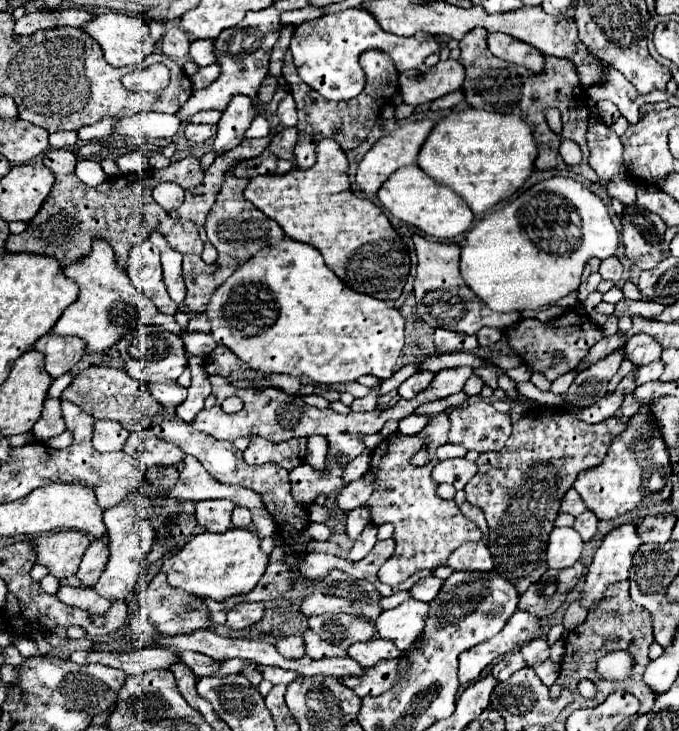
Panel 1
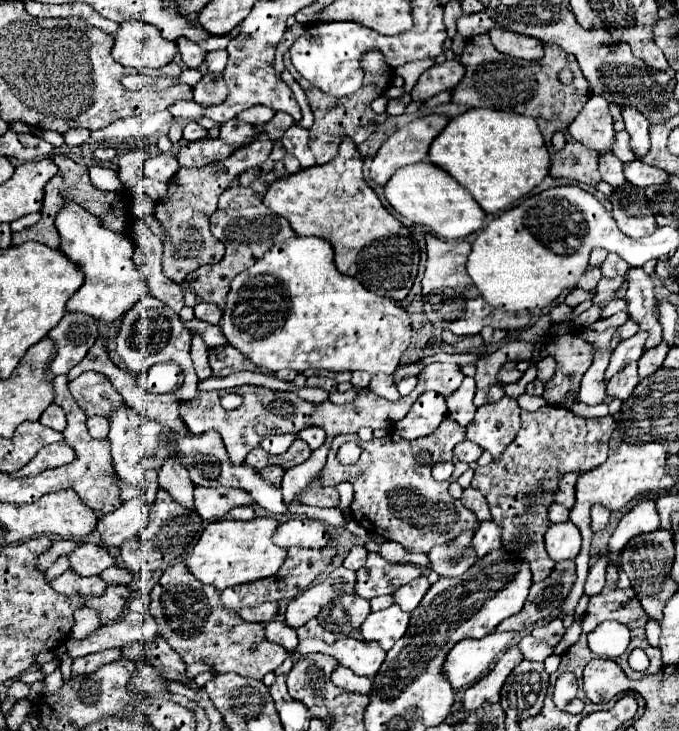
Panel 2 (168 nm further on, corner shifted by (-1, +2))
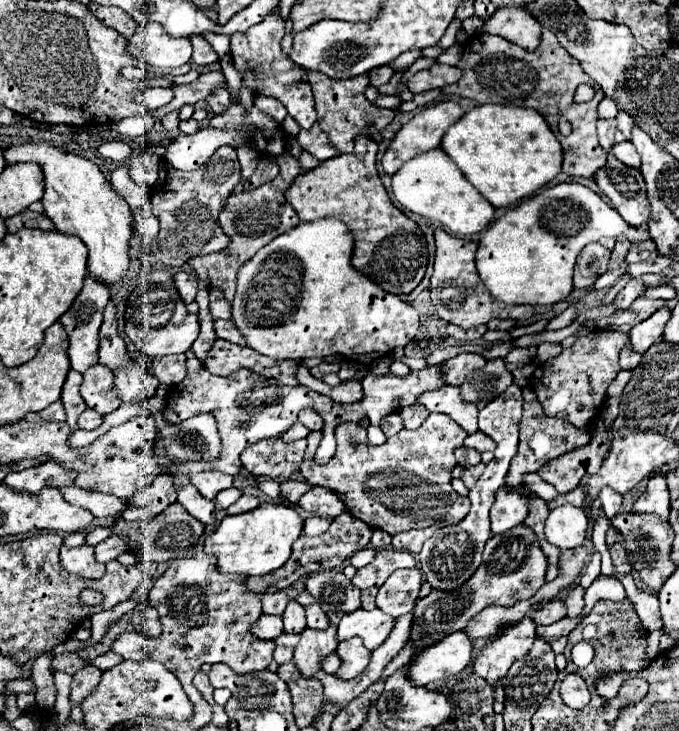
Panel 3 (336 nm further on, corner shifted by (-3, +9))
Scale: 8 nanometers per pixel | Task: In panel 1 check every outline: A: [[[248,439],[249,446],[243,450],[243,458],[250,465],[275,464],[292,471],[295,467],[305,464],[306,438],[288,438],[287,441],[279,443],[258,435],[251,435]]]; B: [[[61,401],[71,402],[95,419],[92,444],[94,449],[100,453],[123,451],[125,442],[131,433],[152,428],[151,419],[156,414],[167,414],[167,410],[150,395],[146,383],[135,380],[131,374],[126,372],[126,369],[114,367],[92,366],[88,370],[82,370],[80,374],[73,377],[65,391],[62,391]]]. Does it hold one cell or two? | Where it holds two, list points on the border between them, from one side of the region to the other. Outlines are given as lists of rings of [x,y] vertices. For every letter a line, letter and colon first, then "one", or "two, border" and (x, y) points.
A: one
B: two, border (95, 420), (114, 420), (131, 432)

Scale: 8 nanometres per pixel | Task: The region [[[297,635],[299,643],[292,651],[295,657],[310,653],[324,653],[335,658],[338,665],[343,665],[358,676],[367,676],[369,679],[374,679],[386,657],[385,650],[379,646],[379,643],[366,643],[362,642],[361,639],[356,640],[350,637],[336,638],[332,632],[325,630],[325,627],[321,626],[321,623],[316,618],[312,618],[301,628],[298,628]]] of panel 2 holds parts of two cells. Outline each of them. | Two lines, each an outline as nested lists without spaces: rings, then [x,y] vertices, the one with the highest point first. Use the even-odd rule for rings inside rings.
[[[312,618],[312,620],[309,620],[309,622],[301,626],[301,628],[298,628],[297,635],[300,640],[318,639],[329,645],[333,644],[337,639],[332,632],[325,630],[325,627],[321,626],[321,623],[319,623],[316,618]]]
[[[350,637],[337,638],[330,645],[318,639],[299,639],[299,643],[292,651],[295,657],[310,653],[332,656],[338,665],[343,665],[358,676],[367,676],[369,679],[374,679],[386,657],[385,650],[379,643],[366,643]]]

